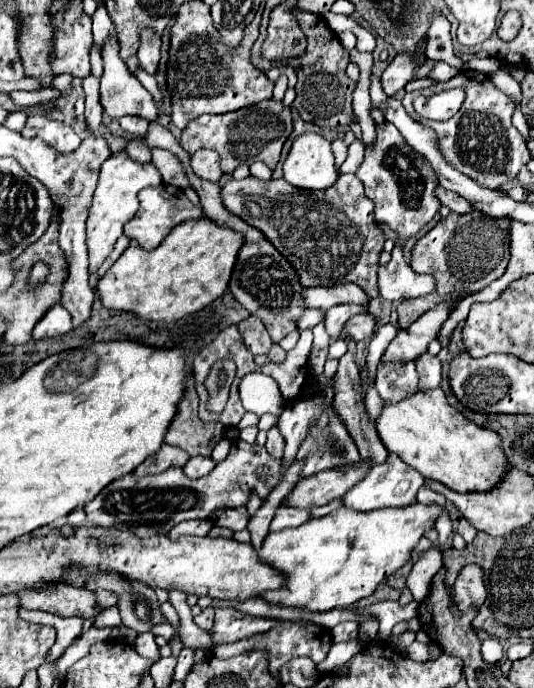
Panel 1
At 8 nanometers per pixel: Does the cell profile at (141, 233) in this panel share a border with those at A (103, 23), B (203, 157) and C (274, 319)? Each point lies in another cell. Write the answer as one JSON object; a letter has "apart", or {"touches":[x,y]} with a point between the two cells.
{"A":"apart","B":"apart","C":{"touches":[201,209]}}

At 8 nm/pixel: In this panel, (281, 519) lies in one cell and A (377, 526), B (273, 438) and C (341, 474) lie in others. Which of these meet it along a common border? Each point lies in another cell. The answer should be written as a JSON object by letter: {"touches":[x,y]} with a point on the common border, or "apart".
{"A":{"touches":[290,526]},"B":"apart","C":{"touches":[297,506]}}

